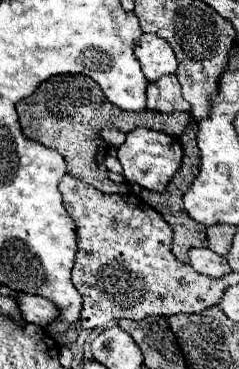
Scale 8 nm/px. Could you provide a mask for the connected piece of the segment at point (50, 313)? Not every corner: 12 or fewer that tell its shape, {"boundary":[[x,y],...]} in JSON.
{"boundary":[[18,293],[22,319],[48,325],[56,305],[40,295]]}

